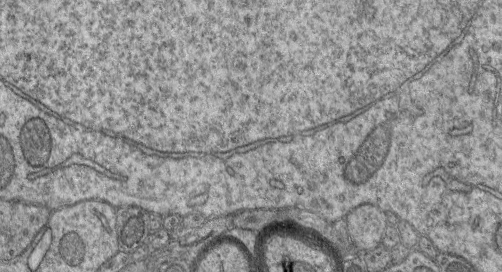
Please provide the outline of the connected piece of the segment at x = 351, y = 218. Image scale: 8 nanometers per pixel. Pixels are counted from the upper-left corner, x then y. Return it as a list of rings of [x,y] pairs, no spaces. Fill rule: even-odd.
[[[366,203],[351,210],[345,219],[350,239],[358,253],[373,250],[381,244],[388,226],[385,211]]]

